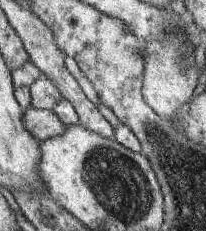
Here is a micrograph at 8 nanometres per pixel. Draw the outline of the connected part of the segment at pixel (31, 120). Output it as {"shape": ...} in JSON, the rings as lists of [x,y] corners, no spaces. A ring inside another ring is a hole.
{"shape":[[[34,106],[24,110],[23,123],[26,130],[29,130],[38,141],[45,141],[66,130],[66,126],[60,122],[60,118],[52,110]]]}

